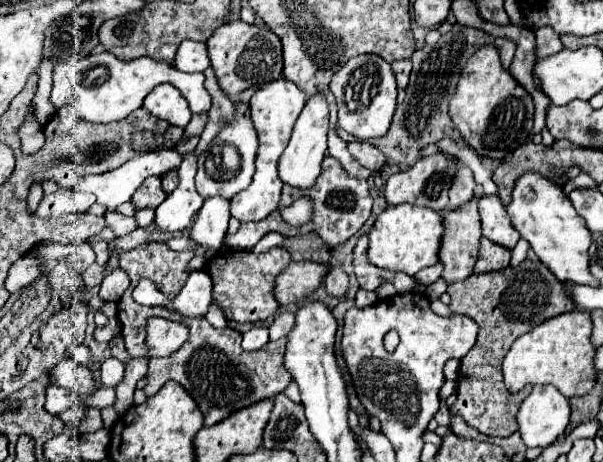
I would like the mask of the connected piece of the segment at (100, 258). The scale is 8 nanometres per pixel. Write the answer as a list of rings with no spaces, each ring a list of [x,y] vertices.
[[[95,242],[95,244],[91,244],[93,246],[93,250],[95,250],[95,262],[97,264],[101,264],[101,266],[105,266],[107,264],[107,260],[109,260],[109,246],[105,244],[105,242]]]

